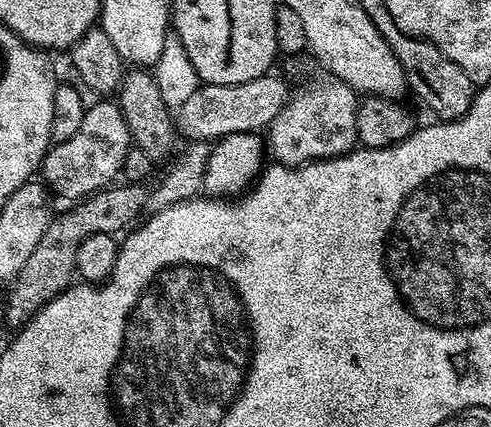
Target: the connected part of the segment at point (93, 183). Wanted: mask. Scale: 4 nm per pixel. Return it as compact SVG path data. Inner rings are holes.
M101 101L85 109L79 129L67 141L53 143L39 168L40 178L54 196L80 201L121 175L121 166L131 146L131 132L121 108L113 101Z

